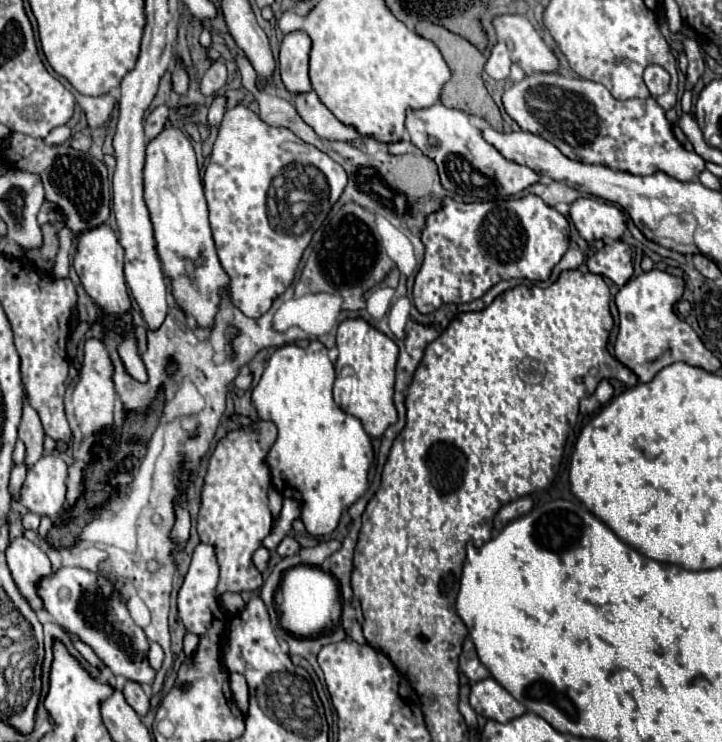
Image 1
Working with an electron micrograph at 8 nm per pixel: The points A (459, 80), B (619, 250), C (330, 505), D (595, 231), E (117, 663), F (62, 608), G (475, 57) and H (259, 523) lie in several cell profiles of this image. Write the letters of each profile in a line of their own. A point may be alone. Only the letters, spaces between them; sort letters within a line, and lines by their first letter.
A G
B
C
D
E F
H

